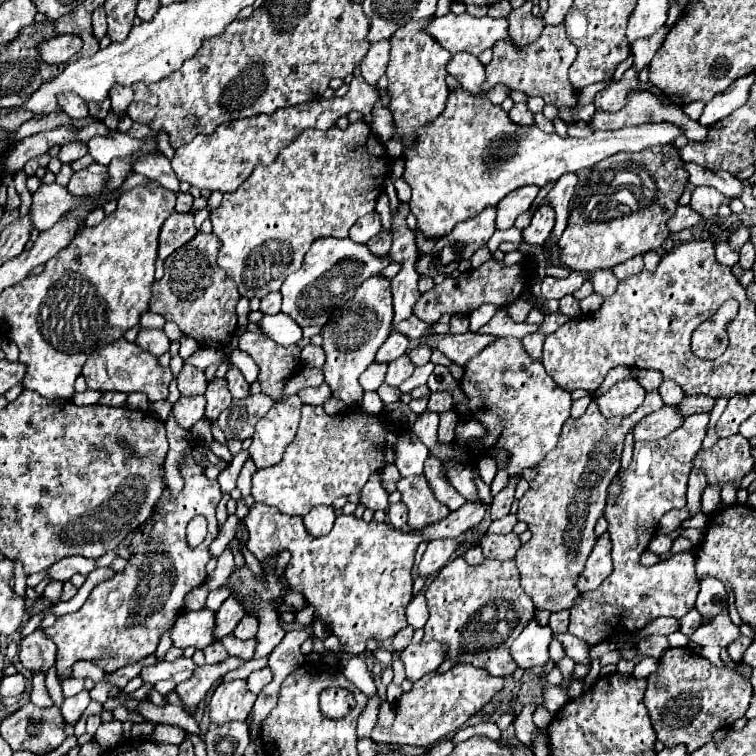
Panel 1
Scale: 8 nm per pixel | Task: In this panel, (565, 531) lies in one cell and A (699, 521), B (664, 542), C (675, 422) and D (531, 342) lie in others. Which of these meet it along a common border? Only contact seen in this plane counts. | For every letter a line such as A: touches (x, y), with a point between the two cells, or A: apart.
A: apart
B: apart
C: touches (646, 417)
D: apart

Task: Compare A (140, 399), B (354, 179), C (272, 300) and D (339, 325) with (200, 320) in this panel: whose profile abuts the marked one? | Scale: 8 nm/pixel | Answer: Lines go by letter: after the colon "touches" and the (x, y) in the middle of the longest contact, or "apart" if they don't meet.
A: apart
B: touches (221, 268)
C: apart
D: apart

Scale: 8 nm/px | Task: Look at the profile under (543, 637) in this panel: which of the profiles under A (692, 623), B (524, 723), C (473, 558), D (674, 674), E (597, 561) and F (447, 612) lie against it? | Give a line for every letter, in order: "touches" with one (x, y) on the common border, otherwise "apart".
A: apart
B: apart
C: apart
D: apart
E: apart
F: touches (514, 641)

